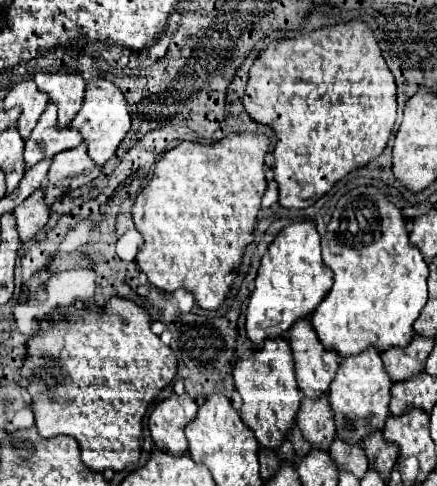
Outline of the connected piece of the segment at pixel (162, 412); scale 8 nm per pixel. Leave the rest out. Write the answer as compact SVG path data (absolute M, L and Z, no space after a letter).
M173 395L171 399L155 405L149 417L149 431L157 449L165 453L187 453L185 425L197 417L197 403L193 399L179 399Z

